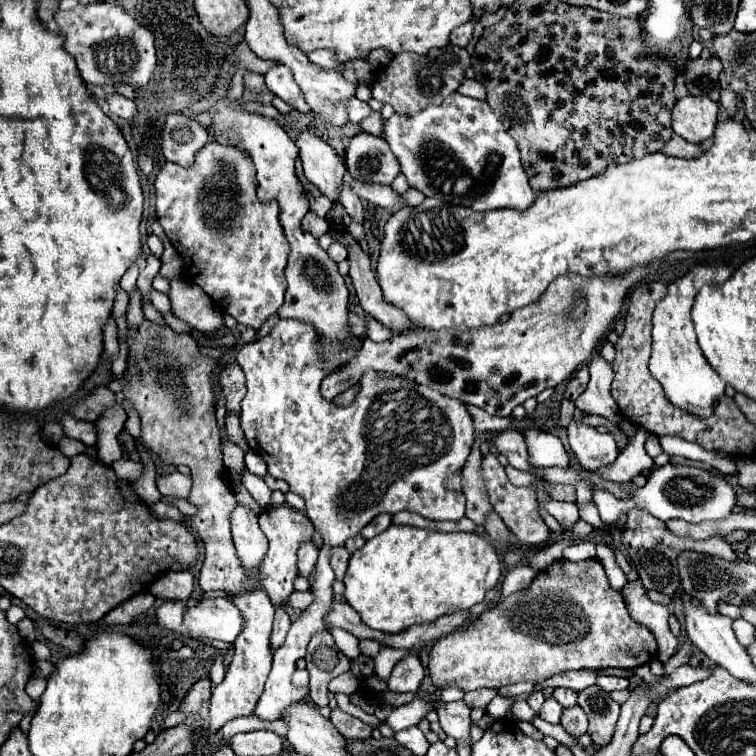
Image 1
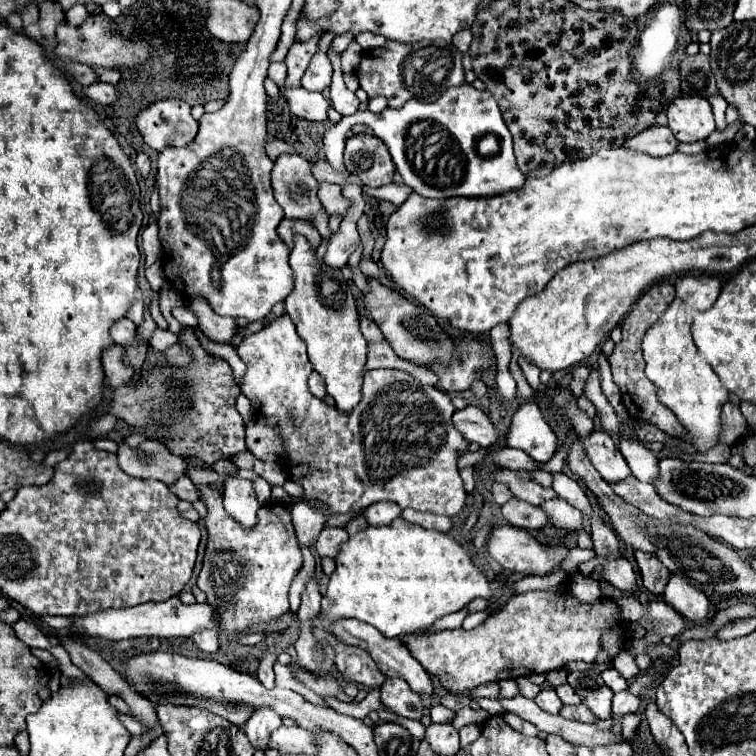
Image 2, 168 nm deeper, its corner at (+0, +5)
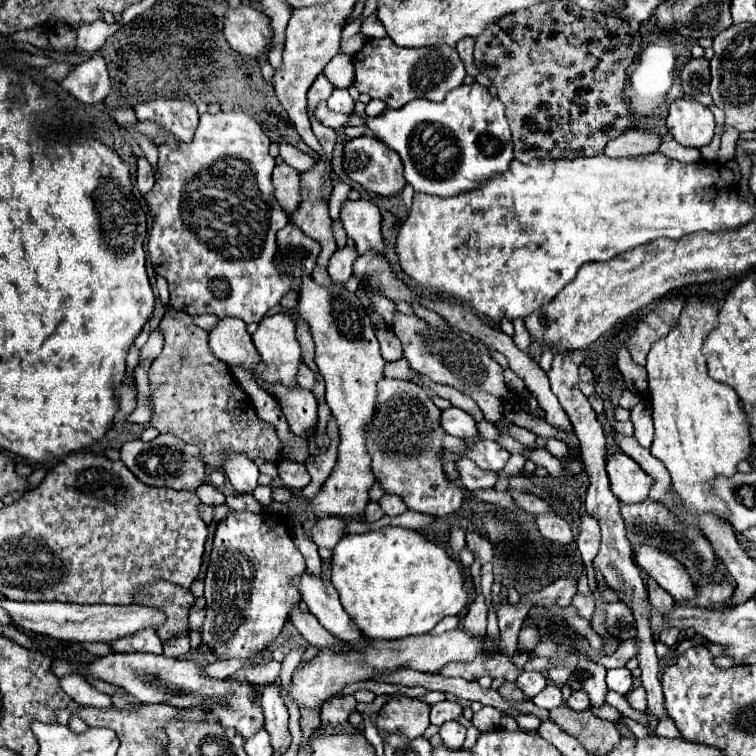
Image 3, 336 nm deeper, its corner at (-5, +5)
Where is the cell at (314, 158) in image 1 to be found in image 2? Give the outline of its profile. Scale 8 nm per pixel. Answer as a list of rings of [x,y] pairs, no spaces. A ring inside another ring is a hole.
[[[326,181],[318,183],[318,199],[322,201],[322,205],[328,213],[346,215],[346,209],[350,207],[350,201],[346,197],[342,197],[340,189],[342,187],[334,185],[334,183],[326,183]]]

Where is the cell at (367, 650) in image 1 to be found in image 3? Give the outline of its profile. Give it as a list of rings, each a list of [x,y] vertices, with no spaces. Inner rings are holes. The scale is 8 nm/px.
[[[303,571],[291,579],[291,585],[297,587],[301,599],[307,603],[309,611],[319,619],[319,623],[341,641],[359,641],[365,639],[361,633],[355,633],[345,611],[341,611],[341,601],[337,589],[331,581],[323,581],[321,575]]]

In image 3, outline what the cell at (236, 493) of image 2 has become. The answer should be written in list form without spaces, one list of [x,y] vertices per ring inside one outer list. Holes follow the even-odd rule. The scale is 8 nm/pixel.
[[[227,453],[227,459],[223,461],[223,473],[227,475],[237,493],[251,493],[257,487],[259,469],[243,453]]]

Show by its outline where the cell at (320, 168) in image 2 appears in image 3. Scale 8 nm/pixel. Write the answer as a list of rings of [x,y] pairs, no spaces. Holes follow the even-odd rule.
[[[279,143],[279,155],[283,157],[283,161],[285,161],[287,165],[291,165],[291,167],[297,169],[297,171],[309,169],[309,167],[315,163],[309,155],[305,155],[303,151],[295,149],[295,147],[289,145],[289,143]]]

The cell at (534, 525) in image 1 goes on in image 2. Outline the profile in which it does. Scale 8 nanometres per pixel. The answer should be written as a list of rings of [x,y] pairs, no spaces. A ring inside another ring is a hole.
[[[494,481],[494,483],[492,483],[492,499],[494,499],[496,505],[504,505],[504,503],[508,503],[510,499],[514,499],[514,495],[512,495],[512,491],[510,491],[510,487],[508,487],[506,483]]]

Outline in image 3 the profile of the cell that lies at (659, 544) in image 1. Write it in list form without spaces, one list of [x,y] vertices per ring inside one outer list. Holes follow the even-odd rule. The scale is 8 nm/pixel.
[[[651,577],[647,579],[647,591],[649,591],[649,603],[661,613],[661,615],[667,615],[673,605],[675,605],[675,599],[665,591],[661,589],[659,585],[655,585],[655,581],[651,581]]]

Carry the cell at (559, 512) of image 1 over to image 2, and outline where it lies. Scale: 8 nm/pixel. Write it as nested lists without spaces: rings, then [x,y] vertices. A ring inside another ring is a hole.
[[[500,469],[500,471],[492,473],[492,479],[508,483],[510,491],[514,493],[514,497],[518,497],[518,499],[522,499],[526,503],[532,503],[532,505],[542,505],[544,501],[550,501],[550,499],[558,497],[554,489],[546,489],[546,487],[538,485],[536,481],[522,481],[510,469]]]

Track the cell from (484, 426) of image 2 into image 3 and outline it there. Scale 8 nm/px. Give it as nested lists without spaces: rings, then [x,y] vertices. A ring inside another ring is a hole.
[[[449,407],[449,409],[441,411],[441,427],[447,435],[459,437],[459,439],[475,439],[477,437],[475,419],[457,407]]]

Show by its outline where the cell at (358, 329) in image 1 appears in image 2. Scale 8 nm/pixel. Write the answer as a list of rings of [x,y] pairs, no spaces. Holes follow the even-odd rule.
[[[360,317],[360,329],[362,329],[362,333],[364,333],[364,337],[366,337],[368,343],[382,339],[382,331],[380,331],[378,325],[376,325],[372,319],[368,319],[368,317]]]

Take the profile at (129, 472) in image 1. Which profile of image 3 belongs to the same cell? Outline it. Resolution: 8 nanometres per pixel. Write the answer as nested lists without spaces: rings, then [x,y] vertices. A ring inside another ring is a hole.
[[[169,433],[169,437],[159,435],[155,441],[129,441],[121,447],[121,461],[127,465],[127,469],[145,485],[151,487],[167,487],[167,489],[175,489],[175,491],[195,491],[199,485],[203,485],[205,481],[205,465],[199,459],[199,449],[195,445],[189,445],[185,441],[181,441],[179,437],[173,437]]]

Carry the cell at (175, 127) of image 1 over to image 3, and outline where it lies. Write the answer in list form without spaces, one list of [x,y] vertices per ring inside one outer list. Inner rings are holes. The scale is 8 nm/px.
[[[157,99],[157,101],[139,103],[133,109],[139,121],[147,121],[147,119],[157,121],[183,143],[189,143],[193,139],[193,133],[199,123],[199,113],[195,105],[189,101]]]

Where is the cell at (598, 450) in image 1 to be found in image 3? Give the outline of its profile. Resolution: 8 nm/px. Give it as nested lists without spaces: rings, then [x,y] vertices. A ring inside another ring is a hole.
[[[615,453],[607,459],[607,473],[613,495],[623,505],[643,503],[649,497],[653,477],[647,475],[631,457]]]

